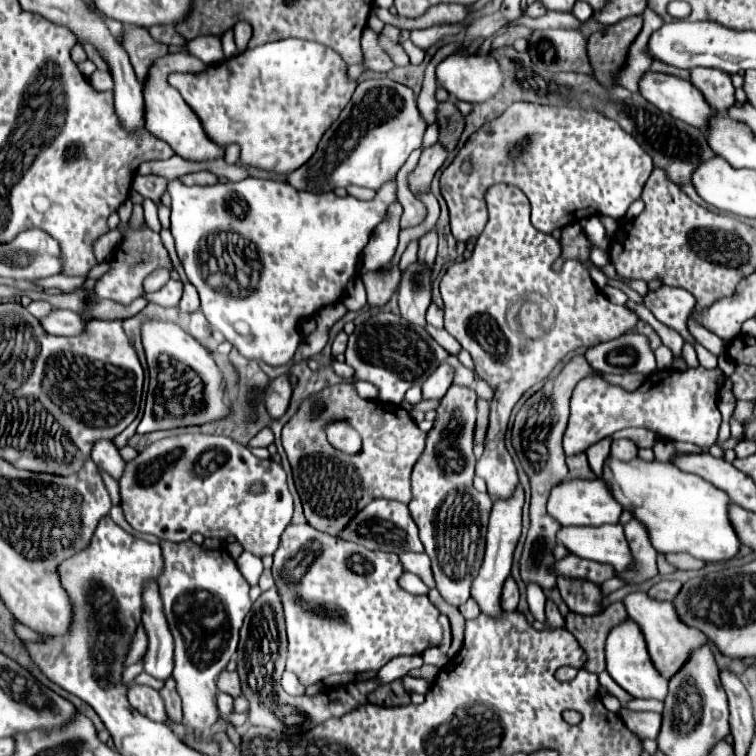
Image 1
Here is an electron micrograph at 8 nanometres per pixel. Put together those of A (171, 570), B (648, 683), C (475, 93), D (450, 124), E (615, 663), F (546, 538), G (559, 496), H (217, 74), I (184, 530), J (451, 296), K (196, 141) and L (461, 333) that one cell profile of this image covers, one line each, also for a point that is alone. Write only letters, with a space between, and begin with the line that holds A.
A
B E
C
D
F
G
H
I
J L
K

